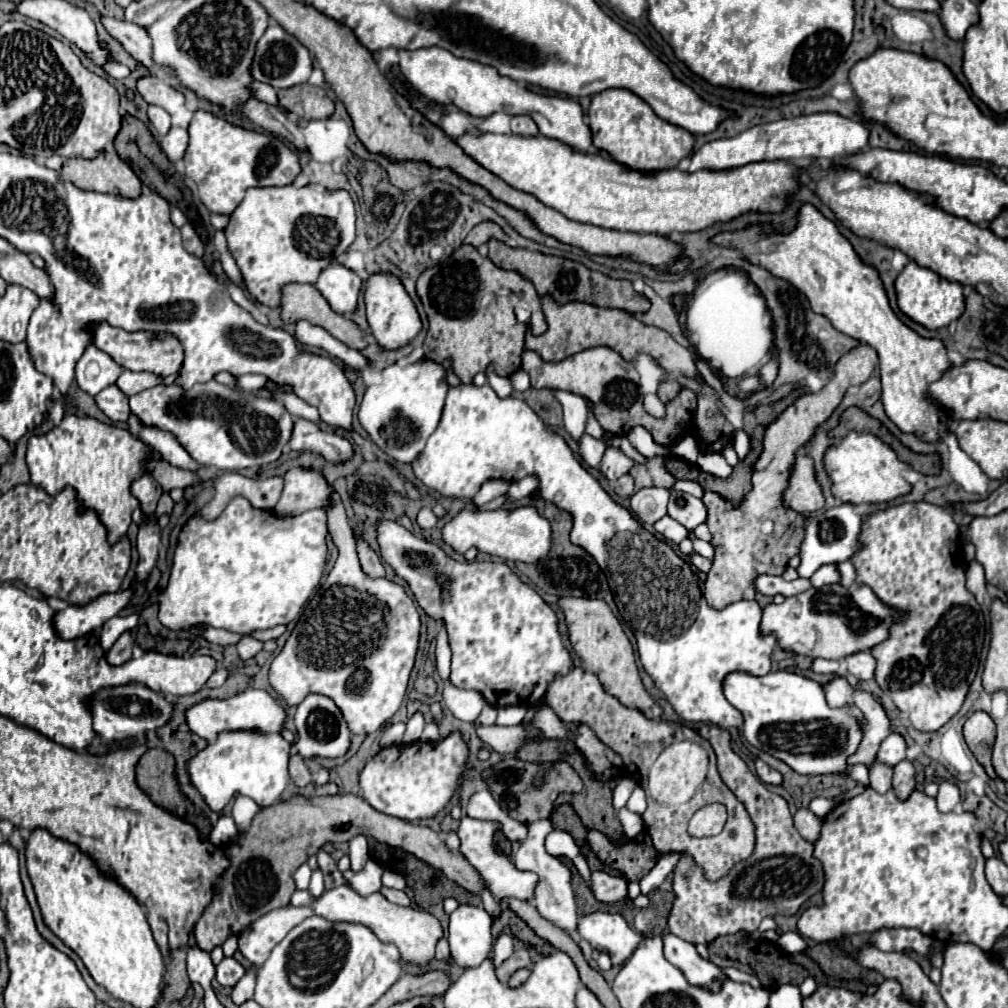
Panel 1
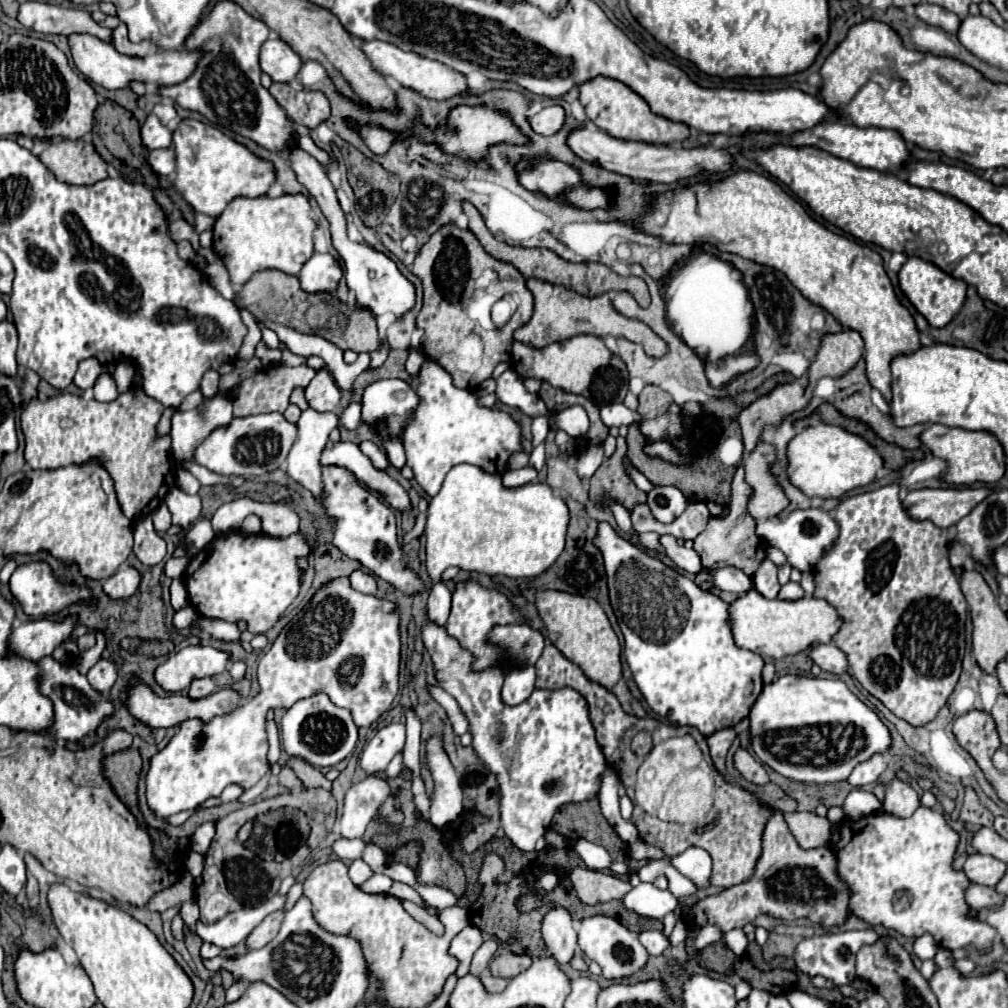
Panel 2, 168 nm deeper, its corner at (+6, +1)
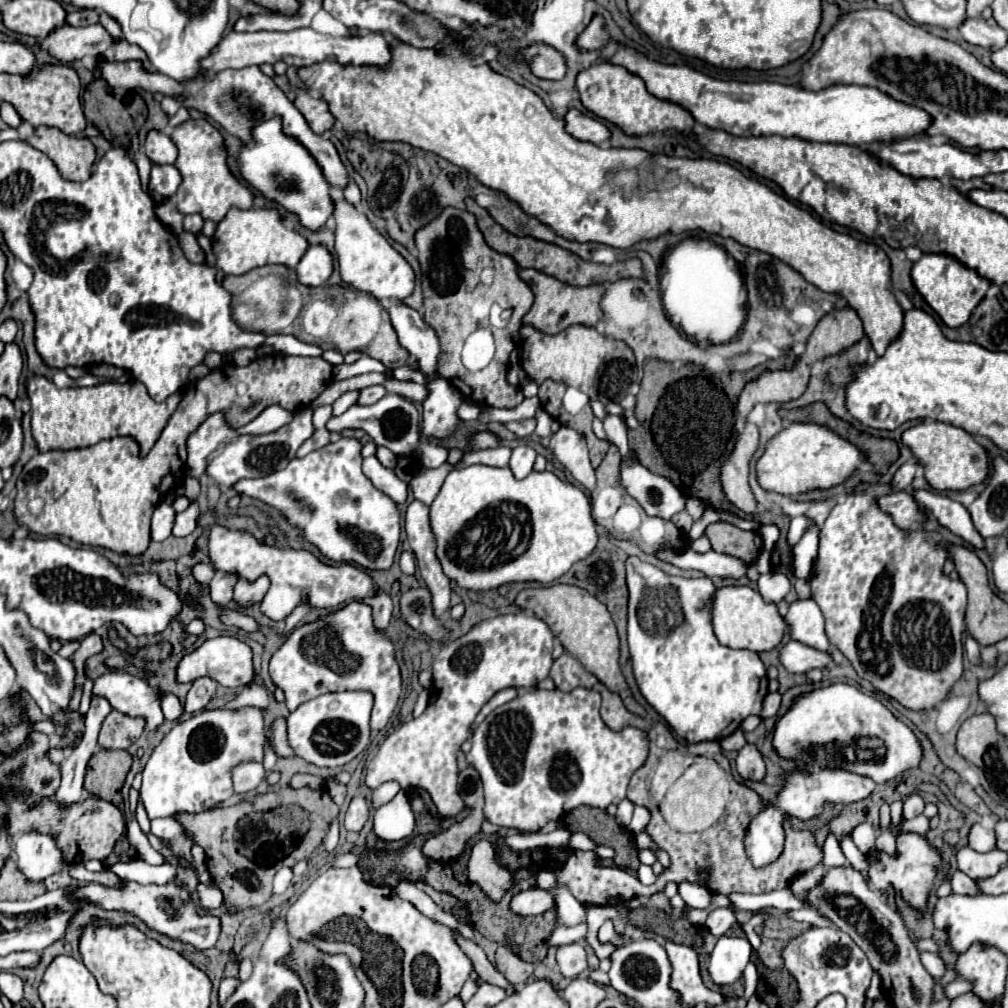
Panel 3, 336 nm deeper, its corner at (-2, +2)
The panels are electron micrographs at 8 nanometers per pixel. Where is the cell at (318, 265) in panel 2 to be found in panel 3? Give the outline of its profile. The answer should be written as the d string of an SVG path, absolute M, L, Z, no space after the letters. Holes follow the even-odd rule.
M317 245L309 247L303 255L303 261L297 265L297 277L303 285L319 287L329 281L333 275L333 255L327 251L327 247Z

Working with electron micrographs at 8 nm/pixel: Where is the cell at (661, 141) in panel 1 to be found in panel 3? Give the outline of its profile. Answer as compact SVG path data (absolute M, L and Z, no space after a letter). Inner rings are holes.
M595 63L577 77L577 91L585 109L595 113L597 117L621 127L627 135L649 135L649 133L663 133L663 131L691 131L695 119L683 107L653 97L643 79L631 75L625 67L611 65L611 63Z

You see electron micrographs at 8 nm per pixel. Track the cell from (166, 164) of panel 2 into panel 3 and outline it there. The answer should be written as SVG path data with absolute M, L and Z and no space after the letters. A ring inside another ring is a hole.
M153 165L151 169L151 199L161 201L173 197L181 183L181 173L175 165Z

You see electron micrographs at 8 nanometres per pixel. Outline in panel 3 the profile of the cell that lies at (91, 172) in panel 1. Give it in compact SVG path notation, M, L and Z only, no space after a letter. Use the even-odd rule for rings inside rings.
M37 127L29 143L57 165L63 179L85 181L91 177L95 145L89 139L77 139L53 127Z

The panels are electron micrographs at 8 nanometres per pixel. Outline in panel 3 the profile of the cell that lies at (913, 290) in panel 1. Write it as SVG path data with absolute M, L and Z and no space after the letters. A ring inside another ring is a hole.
M937 253L923 255L913 265L911 279L913 279L913 285L919 291L919 295L943 319L943 323L947 327L963 325L969 319L971 311L977 307L977 303L985 297L985 293L991 285L987 279L979 277L973 269L967 269L965 265L961 265L957 259L953 259L949 255L937 255Z

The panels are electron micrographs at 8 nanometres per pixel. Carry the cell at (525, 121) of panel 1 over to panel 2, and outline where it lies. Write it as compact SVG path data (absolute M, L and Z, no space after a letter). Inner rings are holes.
M555 104L555 106L543 108L539 114L531 116L529 122L535 132L539 132L543 136L551 136L551 134L557 134L565 126L565 118L567 118L565 108Z

